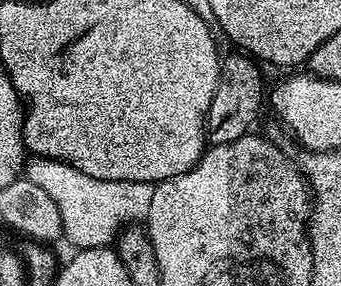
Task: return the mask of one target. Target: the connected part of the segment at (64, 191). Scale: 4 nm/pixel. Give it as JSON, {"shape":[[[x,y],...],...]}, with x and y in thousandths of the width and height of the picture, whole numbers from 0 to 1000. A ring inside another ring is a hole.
{"shape":[[[94,545],[65,591],[67,612],[100,650],[135,664],[170,720],[188,794],[185,836],[214,853],[214,871],[314,867],[352,822],[367,790],[399,790],[431,773],[440,717],[452,696],[457,643],[449,636],[381,636],[378,629],[302,629],[264,622],[240,594],[217,594],[179,559]]]}

